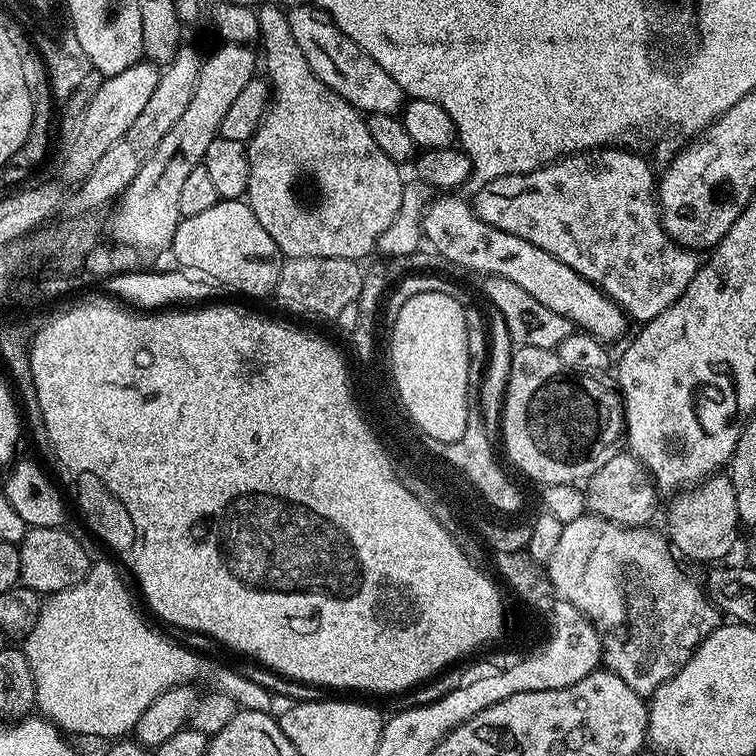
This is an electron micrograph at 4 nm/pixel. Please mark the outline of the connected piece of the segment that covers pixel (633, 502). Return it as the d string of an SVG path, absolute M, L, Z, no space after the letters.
M621 450L602 470L598 470L586 482L586 508L593 516L601 516L627 528L642 528L651 525L656 512L658 489L652 475L635 456Z

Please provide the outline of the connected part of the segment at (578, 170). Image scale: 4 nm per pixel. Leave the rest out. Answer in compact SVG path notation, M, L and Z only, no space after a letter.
M605 146L591 152L577 152L575 156L563 156L561 160L555 160L553 164L545 164L543 168L533 172L494 178L490 182L480 184L477 187L476 200L474 199L476 217L482 222L486 222L506 234L514 234L518 238L546 250L546 254L554 254L554 258L566 262L566 266L570 266L575 272L582 274L582 278L590 281L595 288L602 289L623 310L629 321L636 322L636 320L640 320L639 322L647 322L658 318L658 314L662 314L662 310L666 310L666 306L673 304L686 290L686 286L690 286L694 274L700 269L701 261L696 260L697 253L693 249L684 248L668 237L658 203L657 173L655 171L652 173L651 166L636 152L639 151L625 150L620 146Z

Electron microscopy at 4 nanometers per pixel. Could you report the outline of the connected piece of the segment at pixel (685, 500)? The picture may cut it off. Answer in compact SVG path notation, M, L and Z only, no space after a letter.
M726 474L709 476L691 490L673 495L671 500L672 505L668 508L668 532L666 531L671 547L685 561L697 560L700 564L708 564L707 566L727 561L724 559L731 554L732 547L736 544L736 531L741 531L742 528L731 478Z

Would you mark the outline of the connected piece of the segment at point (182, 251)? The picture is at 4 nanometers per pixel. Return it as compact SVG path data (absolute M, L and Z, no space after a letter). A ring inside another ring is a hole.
M220 200L203 214L183 217L174 230L170 255L179 267L217 285L225 284L244 296L271 297L276 290L282 257L274 238L254 218L243 200ZM217 280L217 281L216 281Z

